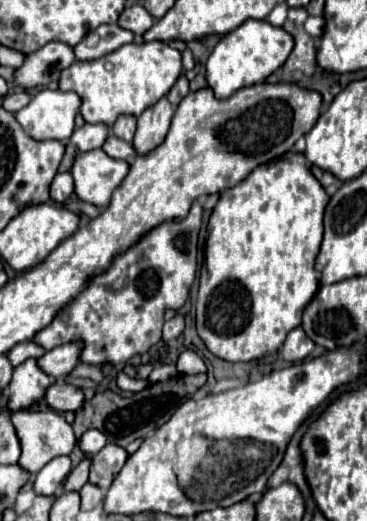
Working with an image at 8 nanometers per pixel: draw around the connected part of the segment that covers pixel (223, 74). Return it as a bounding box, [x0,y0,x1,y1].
[205,20,293,100]

